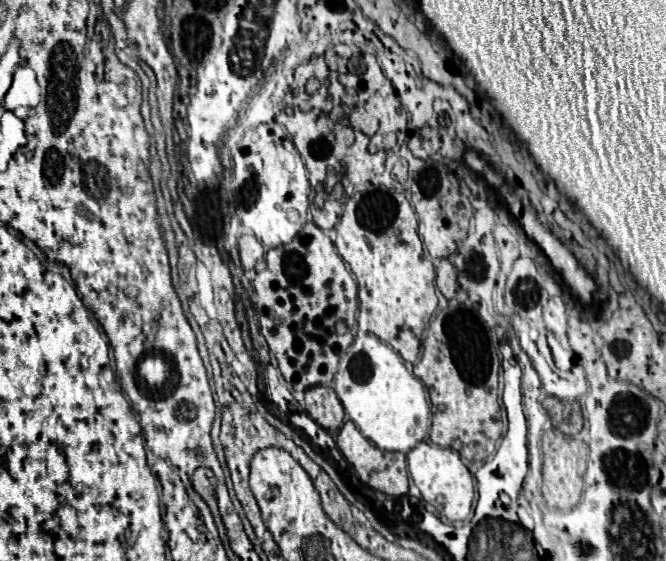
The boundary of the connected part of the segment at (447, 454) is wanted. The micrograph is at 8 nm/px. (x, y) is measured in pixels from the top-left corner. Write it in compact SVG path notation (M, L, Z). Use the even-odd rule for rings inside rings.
M420 442L406 454L406 458L408 458L408 470L414 484L434 484L434 486L426 486L426 488L436 488L436 490L426 490L428 494L424 494L424 500L432 504L440 516L444 516L450 522L462 522L470 516L472 502L474 502L474 476L464 466L456 450L442 448L430 442Z

